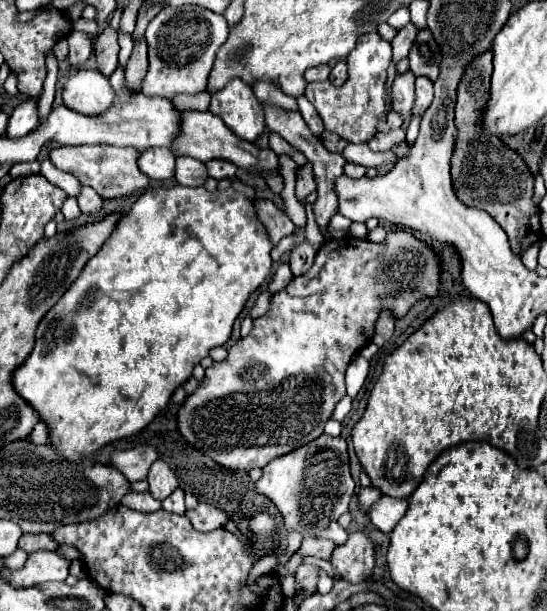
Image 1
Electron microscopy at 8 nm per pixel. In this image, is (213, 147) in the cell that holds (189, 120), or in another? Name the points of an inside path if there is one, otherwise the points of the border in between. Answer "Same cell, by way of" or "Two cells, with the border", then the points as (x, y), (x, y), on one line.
Same cell, by way of (200, 136)

